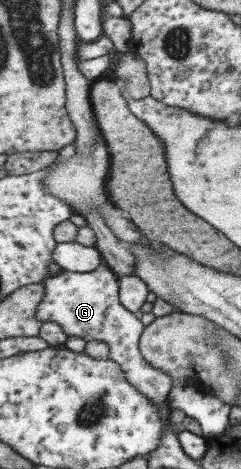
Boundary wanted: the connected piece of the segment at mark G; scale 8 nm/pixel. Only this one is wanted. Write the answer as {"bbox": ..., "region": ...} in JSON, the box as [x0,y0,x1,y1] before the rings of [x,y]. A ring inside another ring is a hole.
{"bbox":[37,264,175,420],"region":[[[104,264],[94,272],[63,271],[58,275],[48,276],[44,281],[46,298],[37,309],[37,316],[44,323],[49,320],[58,323],[67,336],[83,338],[86,344],[90,340],[105,340],[110,345],[111,360],[122,366],[126,377],[157,404],[161,417],[167,420],[171,410],[169,394],[175,387],[173,377],[170,377],[170,373],[154,369],[145,356],[142,356],[138,340],[144,334],[145,324],[141,321],[140,314],[133,313],[122,305],[119,276]]]}

